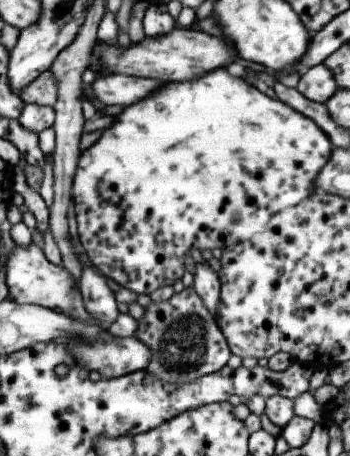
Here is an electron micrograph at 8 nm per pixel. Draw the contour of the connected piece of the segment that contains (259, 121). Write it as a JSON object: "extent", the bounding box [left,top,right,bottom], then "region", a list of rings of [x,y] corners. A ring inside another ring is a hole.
{"extent":[72,68,332,295],"region":[[[227,68],[216,69],[208,73],[207,77],[197,78],[191,83],[169,83],[161,91],[157,90],[140,101],[141,103],[127,106],[123,115],[117,116],[113,127],[103,130],[101,138],[82,152],[72,181],[78,237],[89,261],[106,278],[113,279],[120,287],[126,287],[137,295],[150,295],[158,287],[172,285],[175,279],[181,279],[185,268],[183,259],[192,247],[200,251],[229,247],[235,242],[249,239],[255,231],[261,231],[277,211],[300,204],[316,189],[315,178],[332,156],[330,137],[313,118],[307,117],[287,102],[269,98],[241,76],[232,76]]]}

